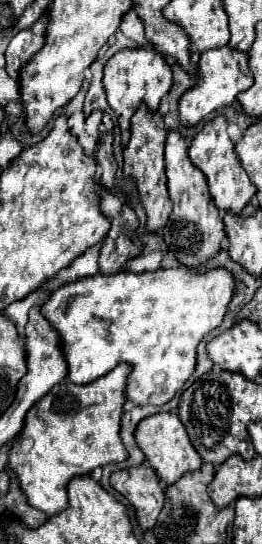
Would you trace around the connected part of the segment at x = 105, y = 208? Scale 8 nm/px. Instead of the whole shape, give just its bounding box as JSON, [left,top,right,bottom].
[101,189,123,217]

